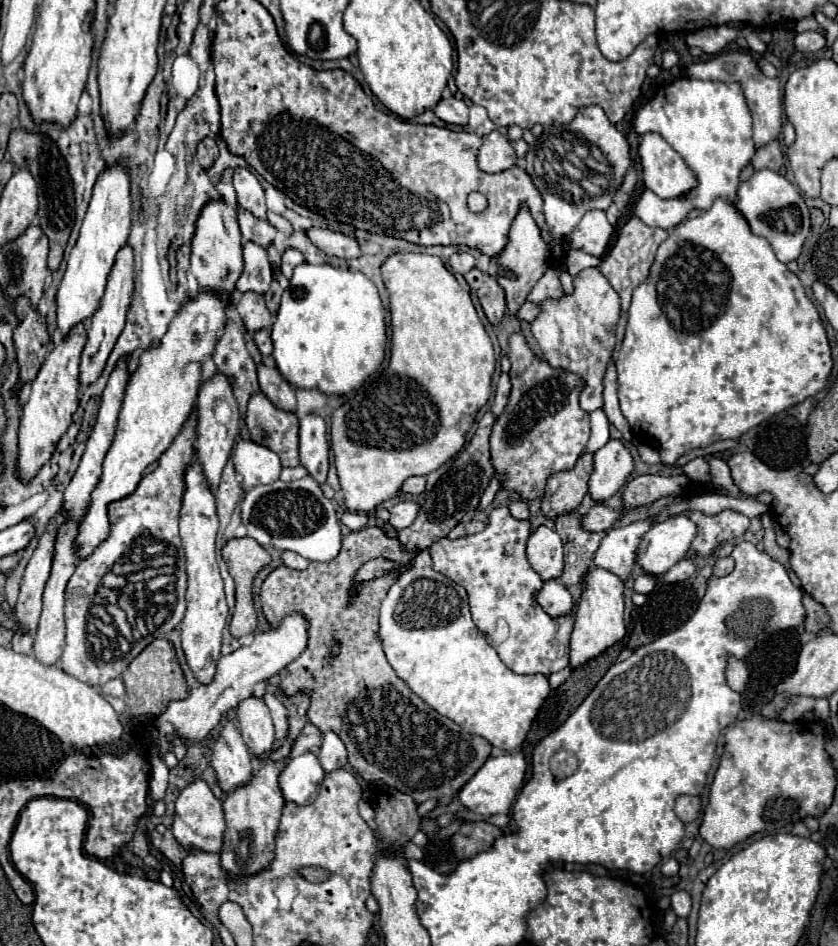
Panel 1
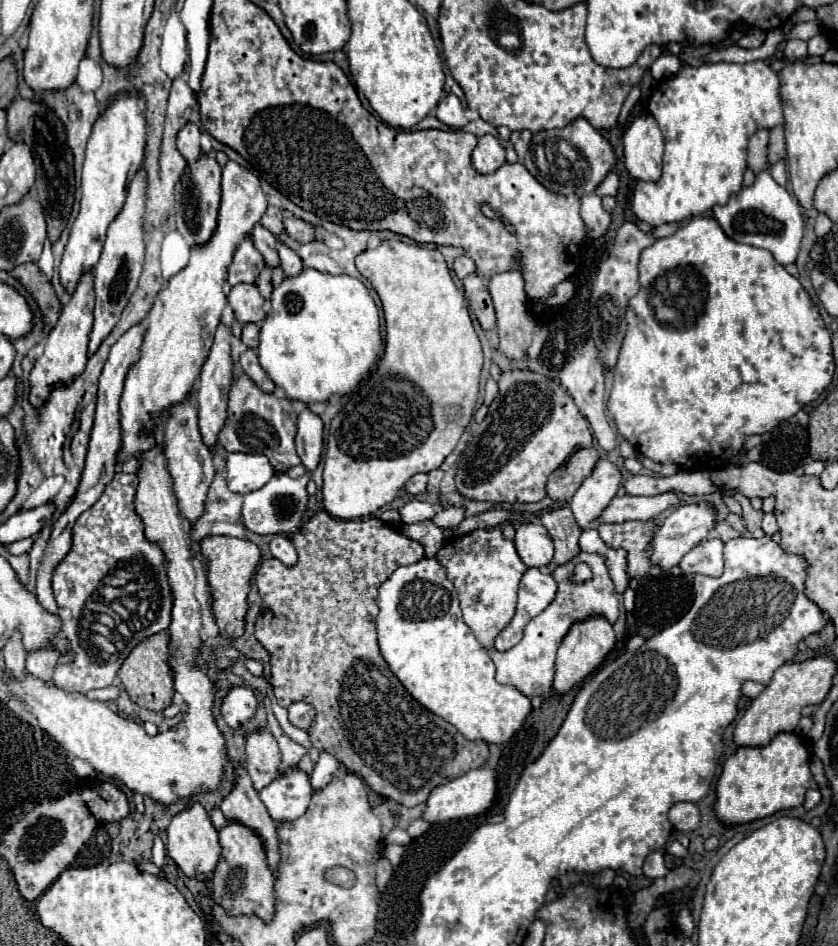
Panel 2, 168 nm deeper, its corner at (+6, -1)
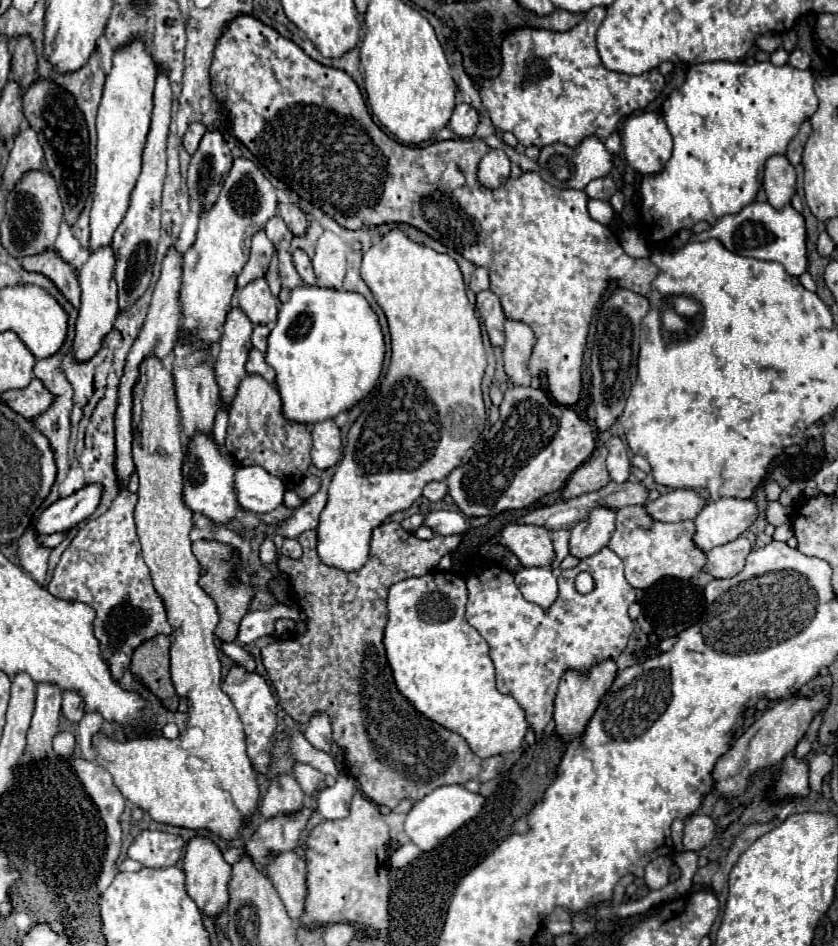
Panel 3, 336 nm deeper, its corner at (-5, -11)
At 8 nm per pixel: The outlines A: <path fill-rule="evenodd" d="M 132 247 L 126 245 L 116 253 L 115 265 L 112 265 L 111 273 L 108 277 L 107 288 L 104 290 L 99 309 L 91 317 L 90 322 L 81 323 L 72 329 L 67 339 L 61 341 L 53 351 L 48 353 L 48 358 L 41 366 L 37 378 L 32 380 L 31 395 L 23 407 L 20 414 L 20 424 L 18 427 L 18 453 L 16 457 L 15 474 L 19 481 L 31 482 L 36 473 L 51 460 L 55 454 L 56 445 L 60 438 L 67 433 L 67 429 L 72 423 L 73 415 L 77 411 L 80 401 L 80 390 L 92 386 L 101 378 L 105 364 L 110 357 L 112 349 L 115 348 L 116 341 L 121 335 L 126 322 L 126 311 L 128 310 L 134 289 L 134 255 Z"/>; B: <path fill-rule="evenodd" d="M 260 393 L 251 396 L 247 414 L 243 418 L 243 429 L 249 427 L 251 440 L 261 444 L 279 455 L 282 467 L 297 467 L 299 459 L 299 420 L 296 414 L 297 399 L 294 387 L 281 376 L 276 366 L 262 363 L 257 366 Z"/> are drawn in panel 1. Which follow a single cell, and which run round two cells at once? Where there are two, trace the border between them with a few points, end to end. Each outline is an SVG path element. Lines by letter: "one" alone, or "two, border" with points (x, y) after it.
A: two, border (85, 323), (85, 344), (80, 352), (78, 364), (77, 380), (80, 389)
B: two, border (261, 392), (277, 407), (295, 413)

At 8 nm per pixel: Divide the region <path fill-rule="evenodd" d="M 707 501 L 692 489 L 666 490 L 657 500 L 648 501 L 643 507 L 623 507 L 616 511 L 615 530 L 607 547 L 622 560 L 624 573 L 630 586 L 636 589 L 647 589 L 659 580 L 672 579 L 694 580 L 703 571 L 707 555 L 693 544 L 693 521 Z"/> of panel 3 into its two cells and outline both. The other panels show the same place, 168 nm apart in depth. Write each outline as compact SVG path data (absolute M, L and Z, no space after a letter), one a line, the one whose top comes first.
M692 489L666 490L657 500L643 505L650 518L664 523L694 521L707 501Z
M623 507L616 511L615 530L607 547L622 560L626 580L635 590L651 588L667 577L694 580L703 571L707 555L693 544L693 529L691 520L658 522L643 507Z

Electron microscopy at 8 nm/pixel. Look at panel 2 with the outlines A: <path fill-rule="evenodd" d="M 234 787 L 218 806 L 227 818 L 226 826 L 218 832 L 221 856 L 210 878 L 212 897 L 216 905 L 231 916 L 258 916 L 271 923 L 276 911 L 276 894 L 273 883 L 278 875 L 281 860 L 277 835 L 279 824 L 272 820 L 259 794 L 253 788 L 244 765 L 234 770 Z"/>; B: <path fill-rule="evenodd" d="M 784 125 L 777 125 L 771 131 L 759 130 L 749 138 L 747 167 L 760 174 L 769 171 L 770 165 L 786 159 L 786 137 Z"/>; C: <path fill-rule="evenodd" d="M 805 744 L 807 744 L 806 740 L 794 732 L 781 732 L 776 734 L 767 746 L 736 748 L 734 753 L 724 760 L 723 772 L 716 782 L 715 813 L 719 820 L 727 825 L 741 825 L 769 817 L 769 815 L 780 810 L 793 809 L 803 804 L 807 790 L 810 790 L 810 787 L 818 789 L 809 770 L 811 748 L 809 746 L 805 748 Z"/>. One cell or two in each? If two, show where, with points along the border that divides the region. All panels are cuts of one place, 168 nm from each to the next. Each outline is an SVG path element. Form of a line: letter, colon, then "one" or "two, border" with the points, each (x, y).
A: two, border (227, 821), (236, 821), (245, 825), (261, 840), (265, 861), (270, 872), (275, 877)
B: two, border (770, 131), (767, 143), (767, 161), (770, 164)
C: one

